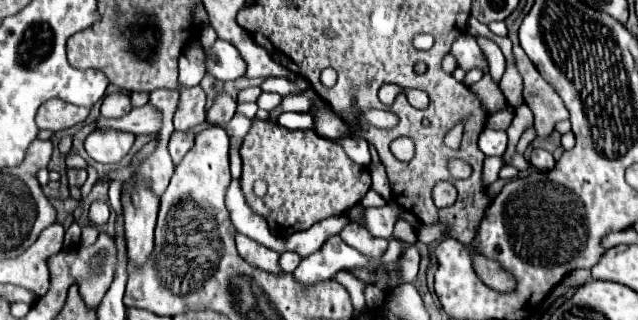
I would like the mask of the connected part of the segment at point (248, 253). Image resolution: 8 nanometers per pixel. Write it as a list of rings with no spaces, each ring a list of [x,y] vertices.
[[[237,237],[237,249],[239,249],[239,255],[243,259],[247,259],[251,265],[255,267],[261,267],[269,273],[281,273],[279,269],[279,253],[271,251],[269,247],[263,247],[261,243],[249,239],[249,237]]]

